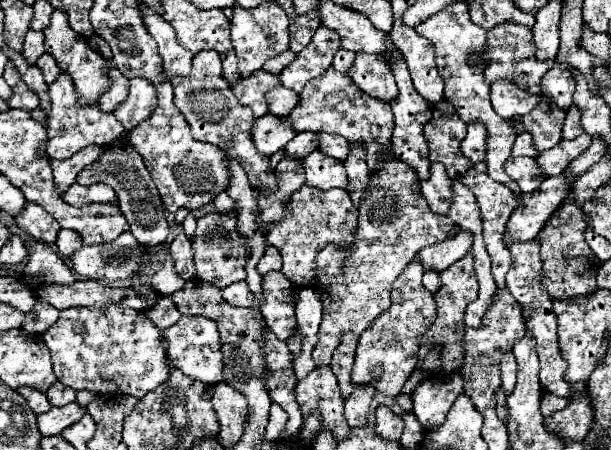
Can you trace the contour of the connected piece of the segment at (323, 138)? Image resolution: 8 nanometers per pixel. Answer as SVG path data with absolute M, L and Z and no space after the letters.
M316 133L318 135L318 143L320 143L320 151L324 155L330 155L334 159L344 161L348 155L348 141L340 135L328 135L328 133Z

